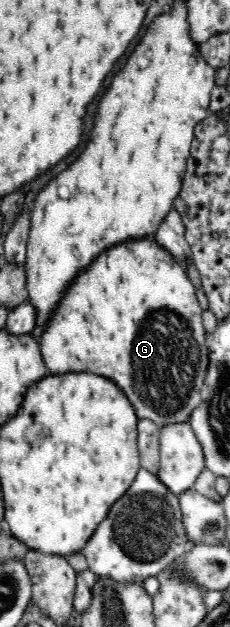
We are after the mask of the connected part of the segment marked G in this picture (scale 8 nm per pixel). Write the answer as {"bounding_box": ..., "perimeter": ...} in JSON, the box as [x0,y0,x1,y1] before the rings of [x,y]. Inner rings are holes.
{"bounding_box":[39,237,208,426],"perimeter":[[[139,237],[137,239],[125,239],[122,243],[112,244],[111,247],[102,248],[95,256],[93,262],[89,263],[84,271],[76,274],[69,282],[69,288],[65,290],[63,298],[58,300],[50,314],[50,317],[44,322],[42,333],[39,338],[40,351],[50,374],[68,373],[69,371],[89,371],[95,374],[109,376],[113,382],[123,386],[123,392],[129,396],[133,402],[135,412],[139,419],[149,419],[159,426],[173,423],[189,421],[191,411],[200,403],[200,390],[205,380],[205,373],[208,367],[208,348],[206,345],[205,327],[201,320],[201,309],[196,298],[196,289],[187,276],[185,267],[179,264],[175,256],[161,246],[156,240],[149,237]]]}

